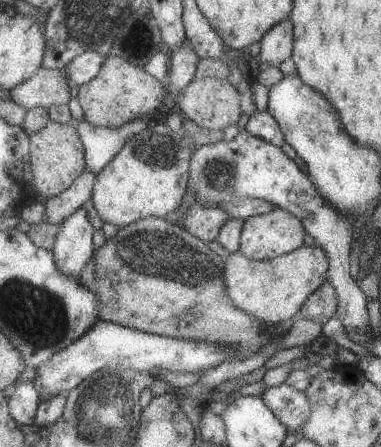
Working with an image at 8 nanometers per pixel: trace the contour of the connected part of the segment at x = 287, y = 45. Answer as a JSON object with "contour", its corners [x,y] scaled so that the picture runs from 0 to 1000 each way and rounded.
{"contour":[[[756,38],[738,51],[724,51],[685,87],[685,114],[677,136],[696,148],[732,148],[769,119],[769,54]]]}

